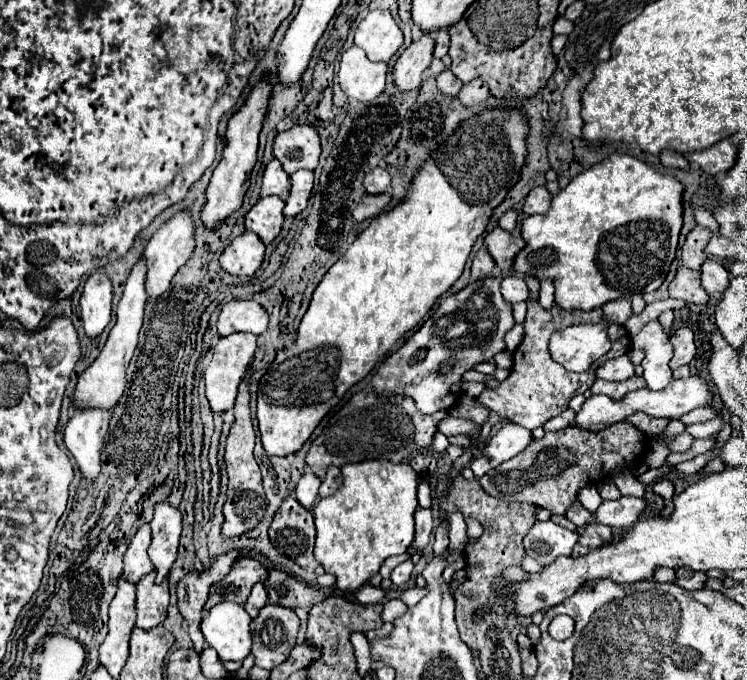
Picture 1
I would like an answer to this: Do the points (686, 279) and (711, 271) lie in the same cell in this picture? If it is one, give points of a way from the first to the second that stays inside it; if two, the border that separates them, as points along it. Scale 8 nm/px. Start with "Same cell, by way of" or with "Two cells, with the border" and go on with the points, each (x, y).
Two cells, with the border (700, 271), (701, 284), (703, 285), (705, 292), (707, 292), (707, 294), (710, 296), (711, 302)

